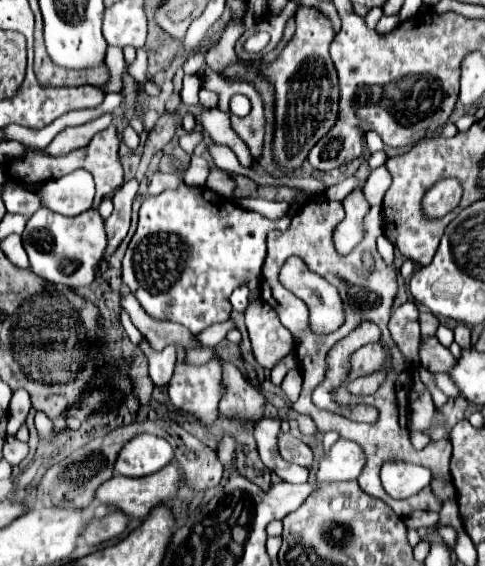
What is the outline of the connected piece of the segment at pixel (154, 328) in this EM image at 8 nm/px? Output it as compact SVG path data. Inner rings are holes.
M121 291L121 309L129 313L131 323L149 339L149 343L153 345L155 351L161 351L165 345L181 345L185 349L191 349L195 345L199 345L193 335L189 333L189 329L185 329L183 325L171 323L171 321L161 321L161 319L153 319L145 313L145 309L141 309L139 301L131 295L131 291Z

